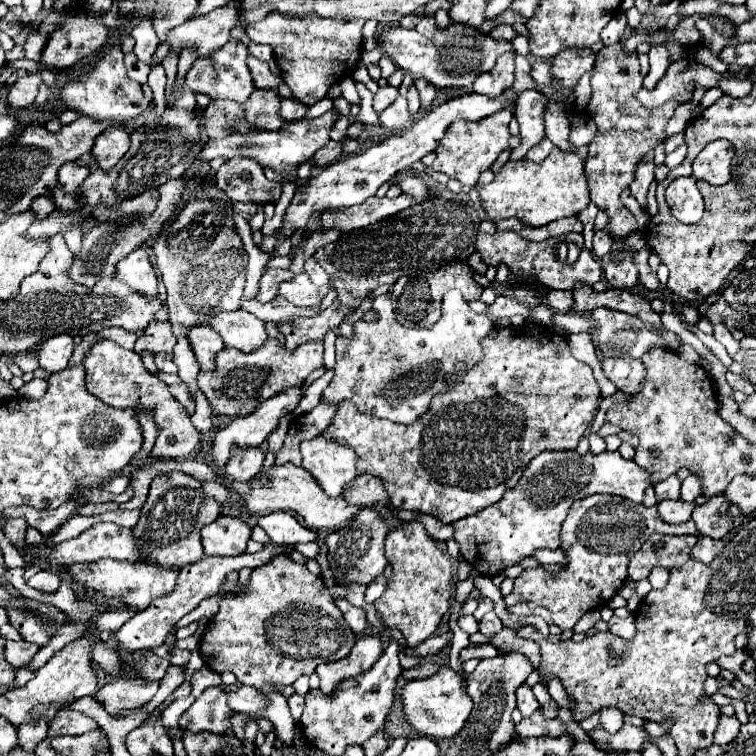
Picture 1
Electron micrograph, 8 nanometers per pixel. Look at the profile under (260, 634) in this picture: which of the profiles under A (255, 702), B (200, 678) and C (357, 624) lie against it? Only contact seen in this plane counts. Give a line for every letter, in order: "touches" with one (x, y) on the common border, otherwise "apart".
A: touches (259, 691)
B: touches (211, 669)
C: touches (344, 618)

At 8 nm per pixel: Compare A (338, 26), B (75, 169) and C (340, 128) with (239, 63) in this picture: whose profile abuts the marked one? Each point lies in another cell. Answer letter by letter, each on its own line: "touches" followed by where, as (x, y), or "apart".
A: touches (248, 33)
B: apart
C: apart

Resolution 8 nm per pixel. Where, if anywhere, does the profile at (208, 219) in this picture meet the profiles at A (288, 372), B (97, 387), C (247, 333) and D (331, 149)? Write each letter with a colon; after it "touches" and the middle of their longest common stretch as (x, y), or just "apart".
A: touches (205, 394)
B: touches (196, 427)
C: touches (222, 312)
D: apart

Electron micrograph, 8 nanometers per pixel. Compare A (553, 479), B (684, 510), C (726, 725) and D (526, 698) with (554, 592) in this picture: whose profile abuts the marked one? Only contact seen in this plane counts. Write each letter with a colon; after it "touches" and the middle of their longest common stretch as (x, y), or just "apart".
A: touches (592, 495)
B: touches (666, 521)
C: apart
D: apart

